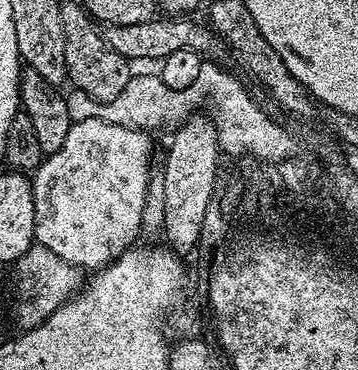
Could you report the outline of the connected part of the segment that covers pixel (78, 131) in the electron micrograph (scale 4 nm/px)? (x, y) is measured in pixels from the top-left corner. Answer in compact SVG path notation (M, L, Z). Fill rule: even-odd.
M97 117L72 123L69 134L65 138L65 146L61 146L61 150L50 153L33 173L31 189L35 199L35 243L44 244L46 248L53 250L53 254L57 254L57 258L65 258L65 262L77 264L84 270L101 269L107 264L112 264L122 252L128 251L136 243L134 240L138 238L139 227L143 224L143 207L147 204L147 183L151 180L151 136L150 131L113 125Z

